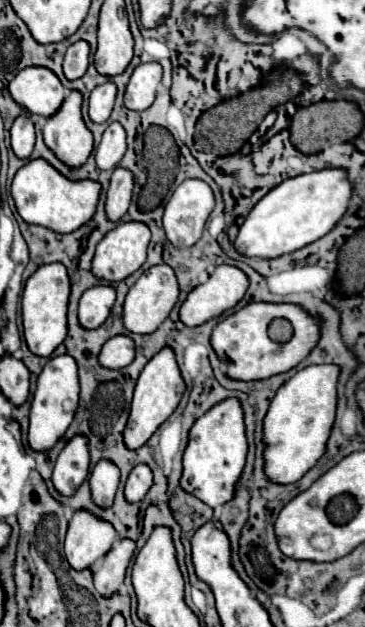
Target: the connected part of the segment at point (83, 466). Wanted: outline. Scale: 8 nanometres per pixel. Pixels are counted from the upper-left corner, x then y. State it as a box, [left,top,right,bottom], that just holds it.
[53,435,89,495]

